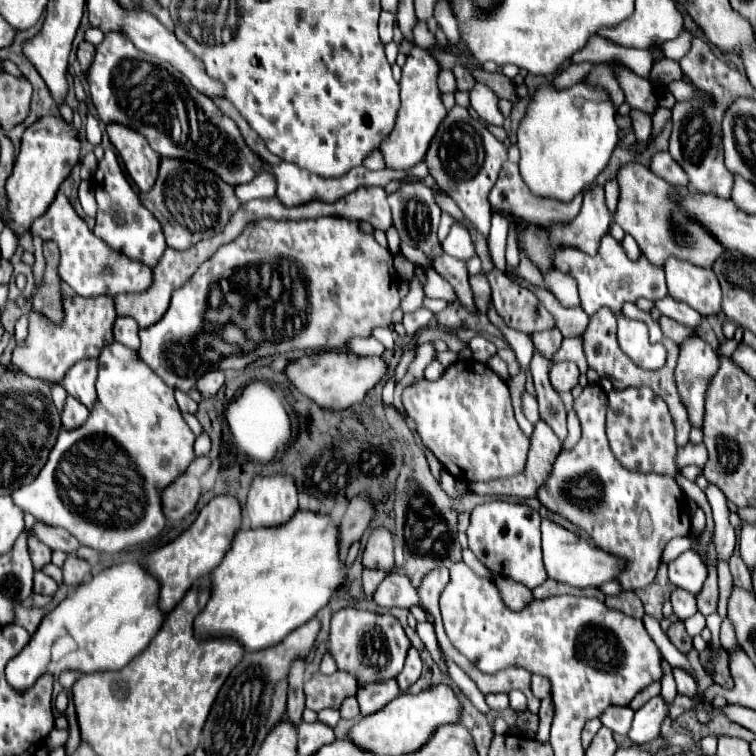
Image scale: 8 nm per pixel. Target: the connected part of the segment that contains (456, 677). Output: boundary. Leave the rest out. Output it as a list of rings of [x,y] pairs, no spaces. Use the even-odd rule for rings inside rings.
[[[440,649],[442,658],[446,662],[447,670],[450,678],[459,689],[468,697],[472,704],[482,713],[487,713],[490,708],[486,704],[485,696],[480,692],[476,684],[468,677],[468,675],[458,667],[444,652]]]

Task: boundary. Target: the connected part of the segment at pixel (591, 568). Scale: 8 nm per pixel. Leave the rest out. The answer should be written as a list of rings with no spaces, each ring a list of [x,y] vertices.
[[[542,520],[542,552],[548,576],[556,582],[576,588],[600,586],[604,582],[614,580],[622,570],[622,560],[618,560],[616,556],[608,556],[606,552],[598,552],[588,540],[572,534],[570,530],[564,530],[562,526],[550,520]]]

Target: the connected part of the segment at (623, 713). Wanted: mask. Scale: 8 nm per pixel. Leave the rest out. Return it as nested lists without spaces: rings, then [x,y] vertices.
[[[610,706],[602,716],[600,722],[602,726],[606,726],[608,730],[612,730],[614,734],[624,734],[626,730],[630,730],[630,720],[632,720],[634,712],[628,706]]]

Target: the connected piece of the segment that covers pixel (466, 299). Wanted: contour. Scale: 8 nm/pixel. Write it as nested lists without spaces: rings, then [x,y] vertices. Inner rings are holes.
[[[440,254],[432,260],[432,268],[452,284],[456,296],[458,296],[458,302],[468,310],[468,312],[476,312],[476,306],[474,306],[474,300],[472,300],[472,290],[470,290],[470,284],[468,284],[468,272],[466,272],[466,264],[458,258],[452,258],[448,254]]]

